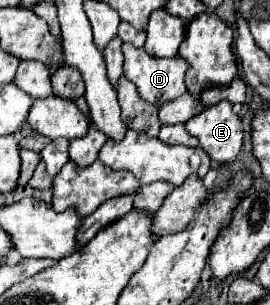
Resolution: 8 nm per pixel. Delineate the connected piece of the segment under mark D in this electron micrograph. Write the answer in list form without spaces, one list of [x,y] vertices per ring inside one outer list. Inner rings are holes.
[[[130,43],[122,45],[124,75],[136,85],[140,97],[152,105],[162,105],[178,95],[186,93],[184,73],[188,63],[182,57],[158,59],[144,49],[136,49]]]

